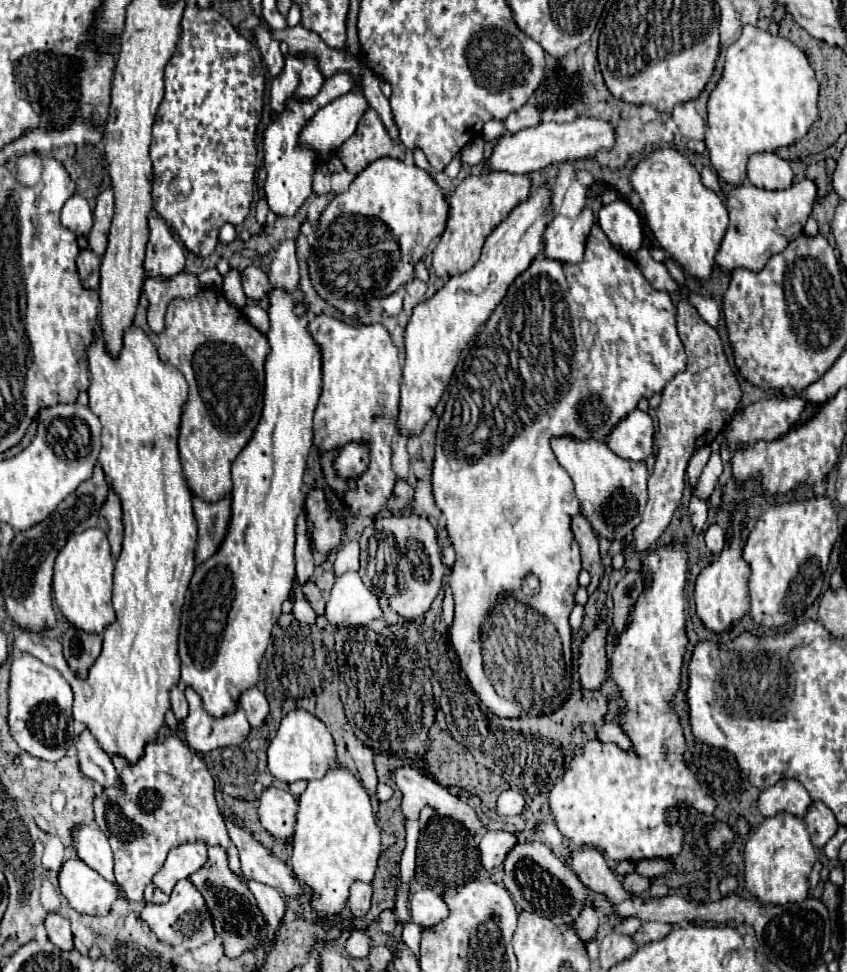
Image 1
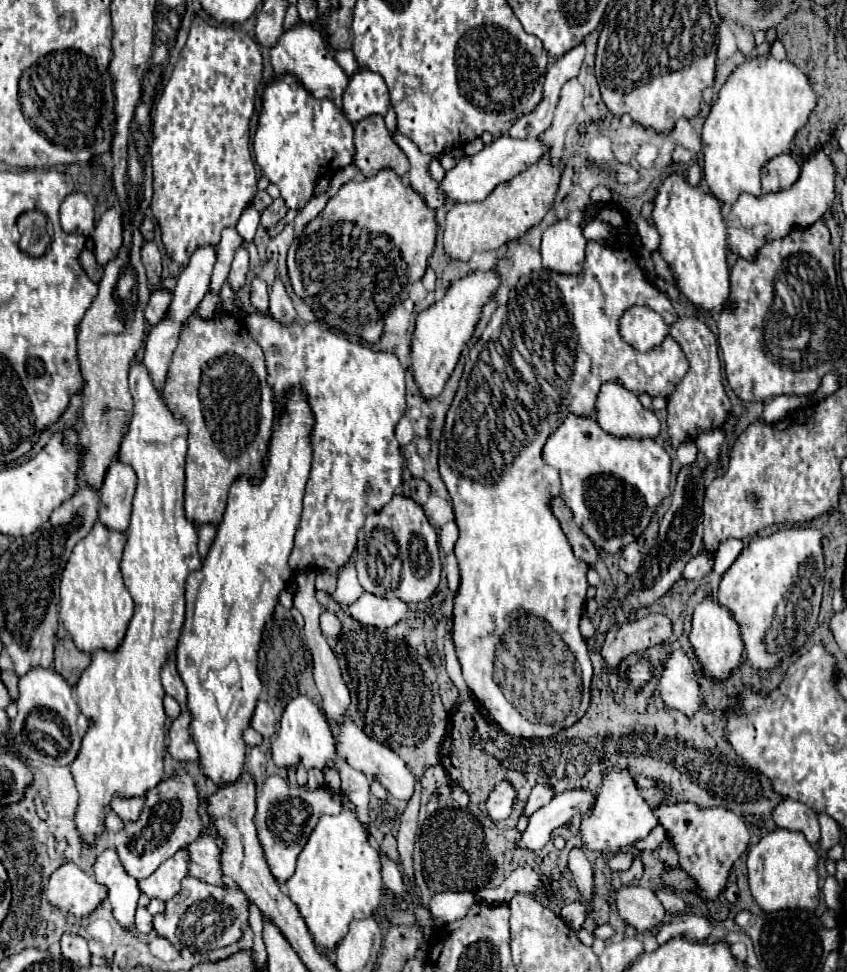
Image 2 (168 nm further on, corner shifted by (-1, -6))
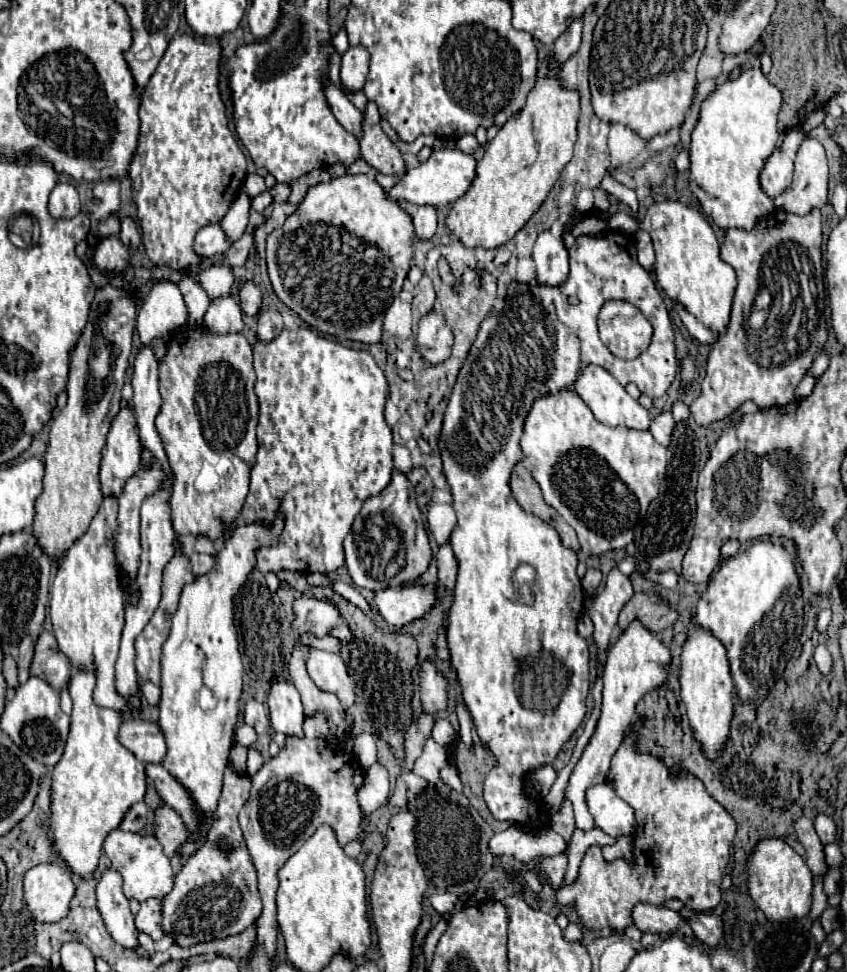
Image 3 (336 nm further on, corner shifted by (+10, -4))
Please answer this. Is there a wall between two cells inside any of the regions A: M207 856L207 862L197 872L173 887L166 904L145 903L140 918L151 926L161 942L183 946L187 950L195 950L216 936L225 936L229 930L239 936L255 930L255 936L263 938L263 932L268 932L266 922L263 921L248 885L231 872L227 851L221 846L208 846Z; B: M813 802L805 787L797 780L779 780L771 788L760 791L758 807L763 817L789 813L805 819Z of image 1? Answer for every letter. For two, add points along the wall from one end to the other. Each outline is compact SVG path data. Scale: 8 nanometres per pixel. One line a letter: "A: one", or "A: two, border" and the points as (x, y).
A: two, border (190, 878), (190, 881), (203, 896), (217, 935)
B: one

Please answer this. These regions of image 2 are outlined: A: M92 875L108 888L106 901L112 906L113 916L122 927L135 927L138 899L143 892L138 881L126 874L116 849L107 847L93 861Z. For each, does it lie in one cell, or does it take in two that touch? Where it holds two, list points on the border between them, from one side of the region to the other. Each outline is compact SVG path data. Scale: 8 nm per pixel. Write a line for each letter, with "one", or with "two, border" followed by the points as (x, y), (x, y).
A: one

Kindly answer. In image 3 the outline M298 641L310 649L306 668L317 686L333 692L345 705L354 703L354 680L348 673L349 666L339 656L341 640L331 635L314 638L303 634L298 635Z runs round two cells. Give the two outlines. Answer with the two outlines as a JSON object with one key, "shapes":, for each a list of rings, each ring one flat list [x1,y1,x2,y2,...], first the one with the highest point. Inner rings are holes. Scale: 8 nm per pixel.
{"shapes":[[[309,634,298,635,298,641,306,644,309,649,319,649,326,653,338,654,341,648,341,640,335,636,324,636,324,638,310,637]],[[310,649,306,668,321,690,333,692,345,705,355,702,354,680,348,673,349,666,338,654]]]}

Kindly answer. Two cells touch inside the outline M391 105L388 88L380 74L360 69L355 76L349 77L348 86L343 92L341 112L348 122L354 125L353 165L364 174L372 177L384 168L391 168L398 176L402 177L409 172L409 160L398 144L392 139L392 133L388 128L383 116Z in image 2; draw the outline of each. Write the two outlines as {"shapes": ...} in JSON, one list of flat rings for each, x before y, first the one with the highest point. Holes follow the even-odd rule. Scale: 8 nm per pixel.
{"shapes":[[[360,69,349,77,341,101,341,112,348,122,356,125,368,116,385,116,390,105,388,88,380,74]],[[381,114,368,116,354,125,353,165,365,177,372,177,384,168,391,168,400,177,409,172,408,157,388,131]]]}

